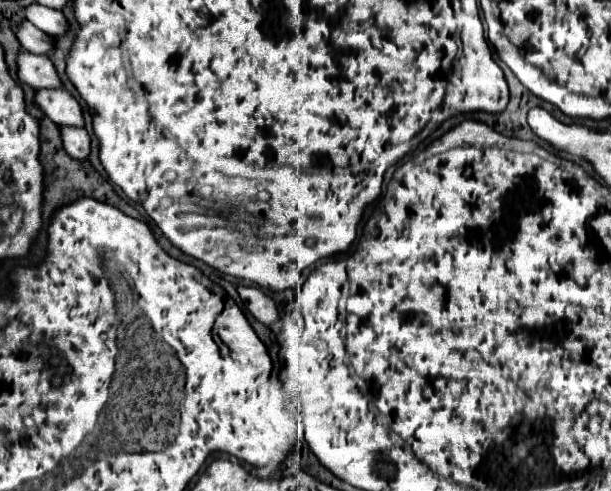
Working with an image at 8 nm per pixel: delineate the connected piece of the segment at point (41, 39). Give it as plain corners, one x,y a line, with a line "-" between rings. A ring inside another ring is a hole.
24,21
16,33
22,49
36,53
36,55
48,55
54,49
52,37
42,33
38,27
34,27
30,21

